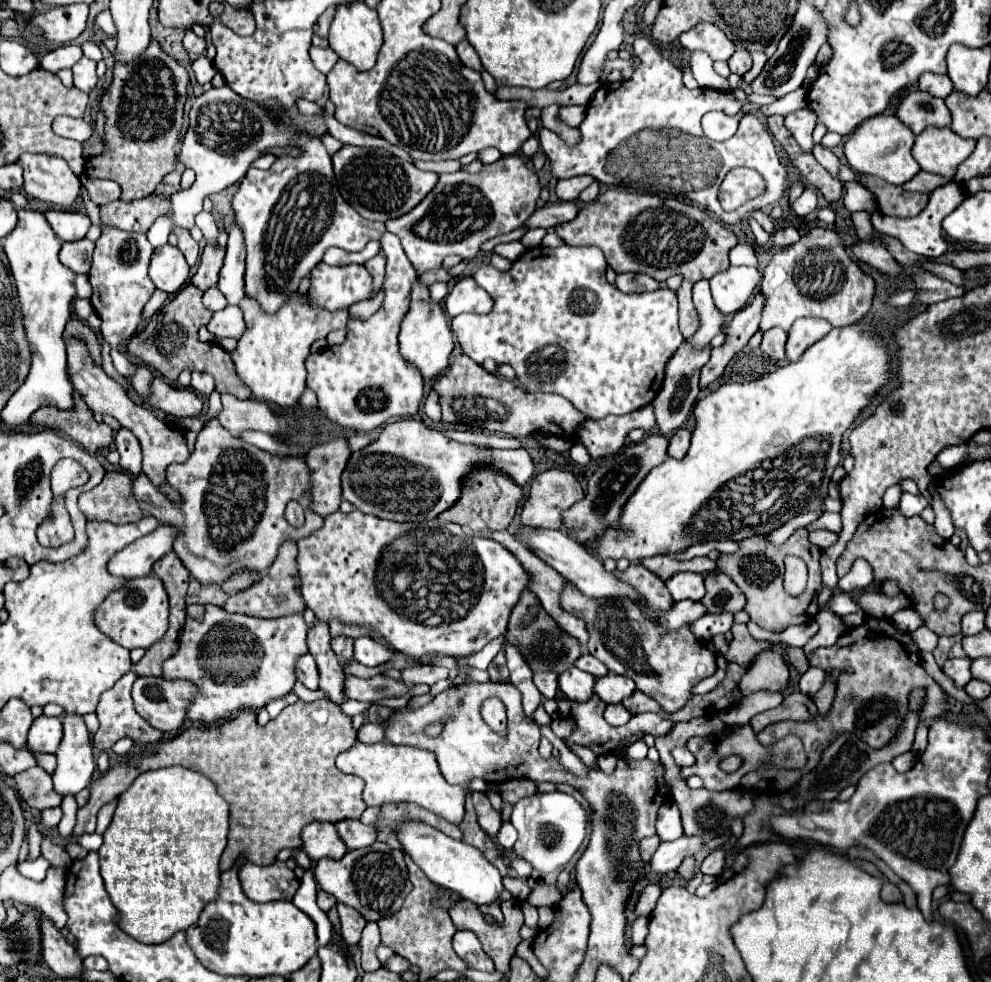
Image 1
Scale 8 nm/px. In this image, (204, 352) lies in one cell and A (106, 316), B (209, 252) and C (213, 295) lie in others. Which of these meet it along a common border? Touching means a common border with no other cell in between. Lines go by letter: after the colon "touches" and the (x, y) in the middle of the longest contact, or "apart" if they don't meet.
A: touches (137, 331)
B: touches (196, 286)
C: touches (204, 305)

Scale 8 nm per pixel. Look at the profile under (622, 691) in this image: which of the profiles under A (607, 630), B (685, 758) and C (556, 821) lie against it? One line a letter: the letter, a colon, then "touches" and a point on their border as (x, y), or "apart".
A: touches (625, 676)
B: apart
C: apart

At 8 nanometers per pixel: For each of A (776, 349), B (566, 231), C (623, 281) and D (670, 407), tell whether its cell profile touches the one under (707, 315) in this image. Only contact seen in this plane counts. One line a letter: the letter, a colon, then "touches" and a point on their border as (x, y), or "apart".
A: apart
B: touches (694, 307)
C: apart
D: touches (696, 345)

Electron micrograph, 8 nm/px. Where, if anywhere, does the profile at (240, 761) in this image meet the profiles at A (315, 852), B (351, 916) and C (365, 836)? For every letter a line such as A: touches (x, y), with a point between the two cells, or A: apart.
A: touches (309, 824)
B: apart
C: touches (347, 818)

